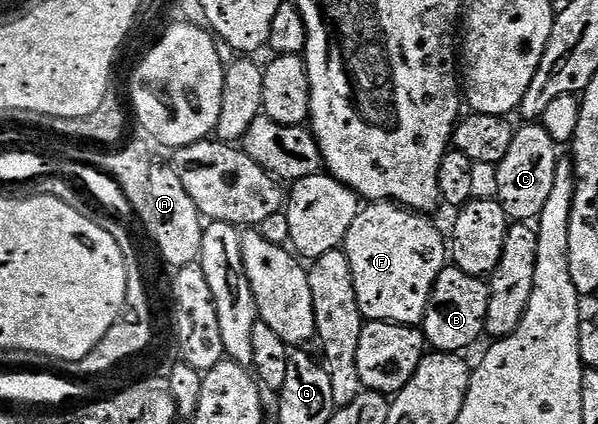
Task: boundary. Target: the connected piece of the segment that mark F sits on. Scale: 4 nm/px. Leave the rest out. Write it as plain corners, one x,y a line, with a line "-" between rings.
367,202
365,206
361,208
352,221
351,228
348,229
347,237
344,242
344,250
348,257
348,265
352,265
352,281
356,285
356,301
360,305
360,313
363,320
372,323
399,323
405,327
418,327
421,324
424,313
428,309
428,301
430,300
430,294
434,288
434,282
436,277
442,271
442,268
447,266
448,263
448,243
442,235
438,232
438,227
433,223
433,218
427,217
425,214
419,213
408,207
400,207
397,203
372,203

